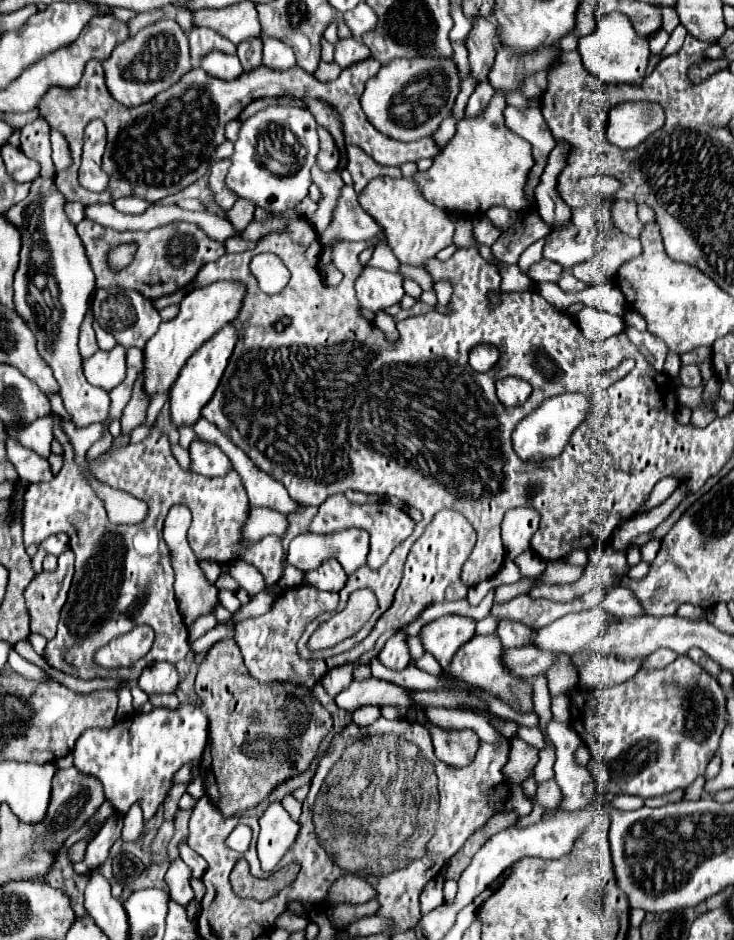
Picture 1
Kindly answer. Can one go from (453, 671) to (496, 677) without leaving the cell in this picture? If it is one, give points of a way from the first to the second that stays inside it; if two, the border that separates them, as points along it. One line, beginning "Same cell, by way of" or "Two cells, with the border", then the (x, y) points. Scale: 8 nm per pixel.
Same cell, by way of (465, 674)

